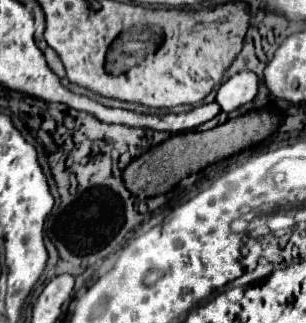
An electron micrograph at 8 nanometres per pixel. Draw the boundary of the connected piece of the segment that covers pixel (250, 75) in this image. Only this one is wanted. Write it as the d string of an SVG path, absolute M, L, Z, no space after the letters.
M242 70L218 88L216 102L220 104L222 110L232 112L234 108L250 102L258 94L258 86L260 86L260 78L250 70Z

